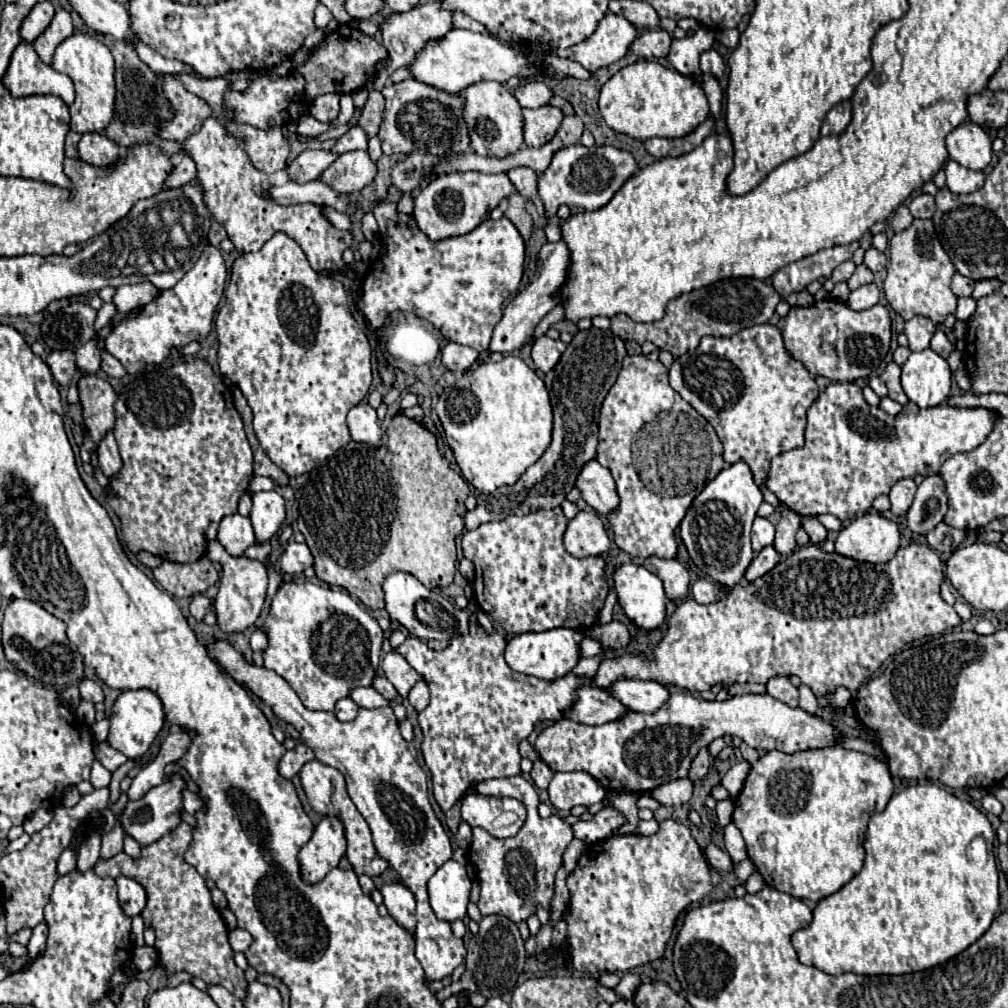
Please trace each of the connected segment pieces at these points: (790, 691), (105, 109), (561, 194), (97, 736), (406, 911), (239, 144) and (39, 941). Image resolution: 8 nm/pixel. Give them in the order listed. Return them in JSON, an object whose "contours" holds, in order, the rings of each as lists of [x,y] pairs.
{"contours":[[[[772,677],[766,687],[774,699],[790,707],[798,707],[798,689],[788,681],[788,677]]],[[[74,33],[58,45],[52,67],[60,73],[66,73],[76,89],[76,99],[70,105],[70,129],[80,135],[106,129],[108,123],[114,119],[114,97],[116,97],[114,59],[110,49],[104,43],[92,39],[90,35]]],[[[580,143],[564,147],[552,157],[550,167],[538,177],[538,199],[544,205],[544,217],[554,217],[560,205],[582,207],[584,211],[594,211],[604,207],[614,193],[634,175],[638,169],[636,159],[630,151],[616,149],[612,145],[584,147]]],[[[106,718],[98,723],[96,723],[96,727],[92,726],[92,732],[93,732],[93,736],[94,739],[98,742],[98,743],[102,743],[105,742],[107,737],[108,737],[108,733],[109,733],[109,720]]],[[[384,883],[380,891],[384,895],[384,905],[388,907],[388,913],[398,921],[400,927],[404,927],[406,931],[410,931],[410,935],[414,935],[414,927],[416,927],[414,895],[398,883]]],[[[216,117],[206,119],[202,129],[182,143],[182,151],[194,159],[198,167],[196,183],[202,187],[206,207],[210,207],[212,217],[226,229],[238,251],[258,251],[274,233],[282,231],[302,247],[314,271],[344,267],[342,253],[352,245],[350,231],[338,231],[332,227],[330,221],[322,215],[320,205],[306,203],[284,207],[274,203],[268,195],[268,175],[254,168],[244,151],[244,141],[228,133]]],[[[42,921],[42,923],[38,923],[38,927],[34,927],[34,933],[30,937],[30,943],[28,943],[30,957],[38,957],[44,951],[46,935],[48,935],[48,927],[46,927],[46,921]]]]}

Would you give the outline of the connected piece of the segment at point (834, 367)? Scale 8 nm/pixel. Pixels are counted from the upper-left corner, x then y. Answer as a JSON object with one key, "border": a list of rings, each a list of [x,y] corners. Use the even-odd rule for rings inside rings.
{"border":[[[824,299],[810,307],[792,307],[776,327],[782,331],[784,347],[796,361],[804,363],[814,375],[830,381],[854,381],[868,377],[880,367],[890,349],[890,313],[888,307],[876,303],[864,311],[854,311],[842,301]]]}

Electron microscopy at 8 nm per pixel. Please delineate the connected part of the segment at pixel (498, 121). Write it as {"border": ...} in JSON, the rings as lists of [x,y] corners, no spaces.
{"border":[[[478,81],[470,87],[466,87],[464,91],[460,91],[460,95],[466,99],[464,119],[468,123],[468,135],[472,141],[470,147],[478,155],[502,159],[520,149],[520,145],[524,143],[524,139],[522,139],[522,107],[514,99],[514,95],[504,89],[502,83]]]}

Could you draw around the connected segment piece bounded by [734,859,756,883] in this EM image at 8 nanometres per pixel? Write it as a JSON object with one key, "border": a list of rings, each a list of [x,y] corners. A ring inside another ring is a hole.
{"border":[[[744,859],[744,861],[742,861],[742,863],[740,863],[740,865],[738,865],[734,871],[736,871],[738,879],[740,879],[742,883],[746,883],[746,879],[748,879],[748,877],[750,877],[750,875],[756,871],[756,867],[754,867],[754,863],[752,863],[750,859]]]}

